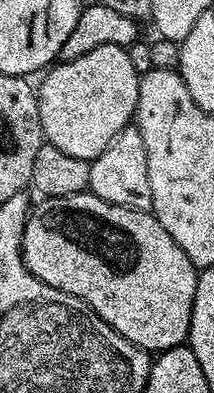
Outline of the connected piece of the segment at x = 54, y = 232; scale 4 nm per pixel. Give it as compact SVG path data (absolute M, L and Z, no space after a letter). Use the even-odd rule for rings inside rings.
M90 191L78 195L66 195L65 197L46 197L37 200L37 202L37 205L35 202L31 206L28 222L24 224L22 247L20 248L24 253L26 267L33 275L42 279L42 283L46 283L58 291L66 291L70 295L82 299L103 321L110 323L110 327L114 327L114 331L118 331L118 335L130 339L130 343L134 343L138 348L148 350L149 354L159 355L165 349L173 349L175 345L182 345L187 342L198 270L195 265L190 263L186 251L182 251L182 247L178 247L178 243L174 243L174 239L170 239L170 231L166 231L166 227L162 227L162 223L158 223L155 213L151 211L143 213L130 207L118 207L114 203L106 203L106 199L98 199Z

